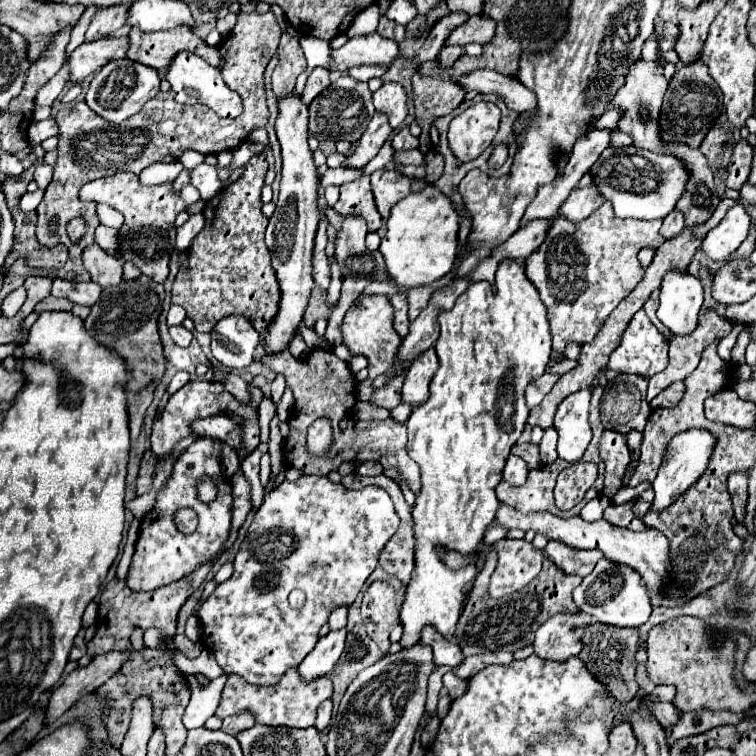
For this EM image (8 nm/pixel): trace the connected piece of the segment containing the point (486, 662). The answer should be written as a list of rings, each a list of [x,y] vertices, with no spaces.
[[[495,650],[495,652],[485,652],[485,654],[475,654],[475,656],[467,656],[461,664],[457,666],[447,666],[447,672],[453,672],[455,676],[467,680],[469,676],[473,676],[477,670],[491,666],[491,664],[509,664],[513,660],[513,654],[503,652],[503,650]]]

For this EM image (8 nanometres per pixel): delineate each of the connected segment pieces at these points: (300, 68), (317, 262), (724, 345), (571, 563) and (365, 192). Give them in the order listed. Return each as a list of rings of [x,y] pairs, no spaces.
[[[287,32],[281,36],[277,56],[279,62],[273,70],[273,92],[277,98],[281,98],[293,90],[297,76],[307,70],[307,60],[299,46],[299,38]]]
[[[321,220],[315,236],[315,250],[313,250],[313,279],[323,290],[329,286],[329,278],[331,278],[331,270],[325,254],[325,244],[327,244],[325,230],[327,230],[327,222]]]
[[[729,320],[733,324],[733,330],[729,333],[729,336],[721,338],[719,344],[717,344],[717,354],[723,358],[723,360],[731,360],[731,348],[733,344],[737,342],[739,333],[742,331],[744,324],[741,322],[735,322],[735,320]]]
[[[547,542],[545,554],[565,572],[565,574],[575,574],[575,576],[587,576],[593,572],[595,564],[603,558],[599,550],[577,550],[571,546],[563,546],[561,542]]]
[[[361,176],[355,182],[347,182],[341,186],[341,196],[333,210],[339,216],[359,216],[367,222],[369,232],[381,228],[381,216],[375,208],[375,198],[371,192],[369,176]]]

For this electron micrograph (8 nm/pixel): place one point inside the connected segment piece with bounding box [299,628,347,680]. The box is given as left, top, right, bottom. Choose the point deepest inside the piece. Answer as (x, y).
(320, 661)

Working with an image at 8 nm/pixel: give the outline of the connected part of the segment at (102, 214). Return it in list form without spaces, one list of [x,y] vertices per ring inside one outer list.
[[[97,204],[98,218],[101,224],[119,229],[124,222],[123,215],[106,204]]]

